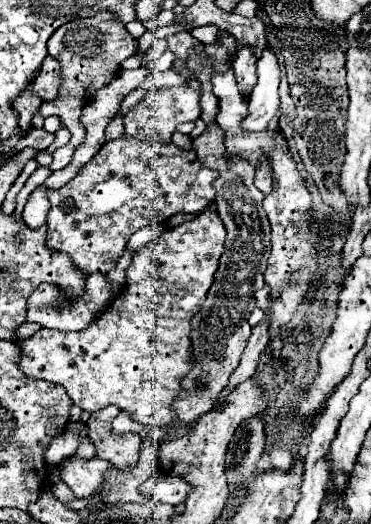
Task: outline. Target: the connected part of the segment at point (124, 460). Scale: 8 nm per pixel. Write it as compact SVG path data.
M93 416L89 422L89 430L91 430L91 440L95 442L97 458L109 460L111 464L125 468L125 470L131 468L139 460L141 438L137 434L113 434L109 430L97 432L97 418Z

